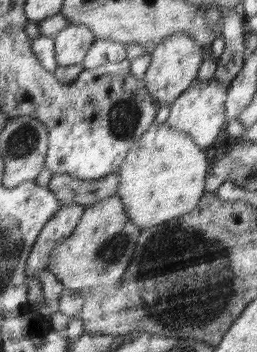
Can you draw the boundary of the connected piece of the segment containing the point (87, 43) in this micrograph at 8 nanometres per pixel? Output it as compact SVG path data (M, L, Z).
M70 23L53 39L58 66L71 66L82 62L97 37L86 25Z

